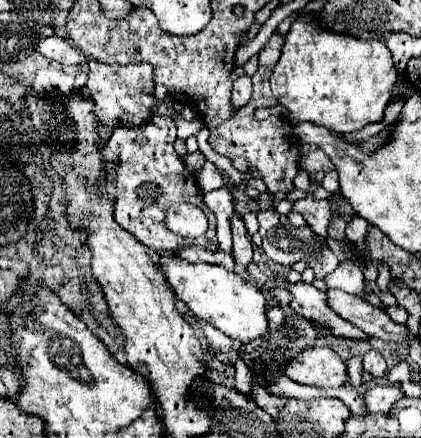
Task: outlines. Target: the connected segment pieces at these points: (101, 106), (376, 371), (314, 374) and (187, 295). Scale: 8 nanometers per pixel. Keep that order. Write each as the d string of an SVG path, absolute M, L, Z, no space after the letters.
M89 61L89 79L87 93L95 101L95 115L101 125L117 127L117 125L141 125L151 115L151 107L155 105L153 97L153 67L149 63L131 63L131 65L105 65L99 61Z
M371 349L363 355L363 369L369 371L373 377L383 377L387 371L387 363L379 351Z
M327 347L301 351L283 371L289 379L309 387L339 387L347 383L345 361Z
M161 255L157 265L167 277L175 295L193 311L193 315L217 327L231 339L249 343L267 329L265 295L253 281L243 279L237 273L229 273L219 265L209 265L209 263L195 265L179 259L177 255Z

